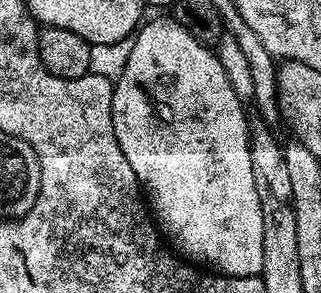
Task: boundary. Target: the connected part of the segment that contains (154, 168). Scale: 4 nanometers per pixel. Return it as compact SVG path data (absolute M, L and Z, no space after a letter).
M175 18L152 20L148 25L146 24L135 33L130 58L126 58L122 74L114 80L112 121L114 122L114 134L118 138L118 146L122 154L126 154L126 162L130 162L130 170L134 170L136 179L140 181L147 207L159 231L181 257L200 266L216 264L215 271L221 276L260 276L262 270L262 206L258 206L258 186L254 186L254 166L249 144L250 123L248 124L244 118L245 105L230 84L230 79L217 53L205 44L191 27L184 27Z

